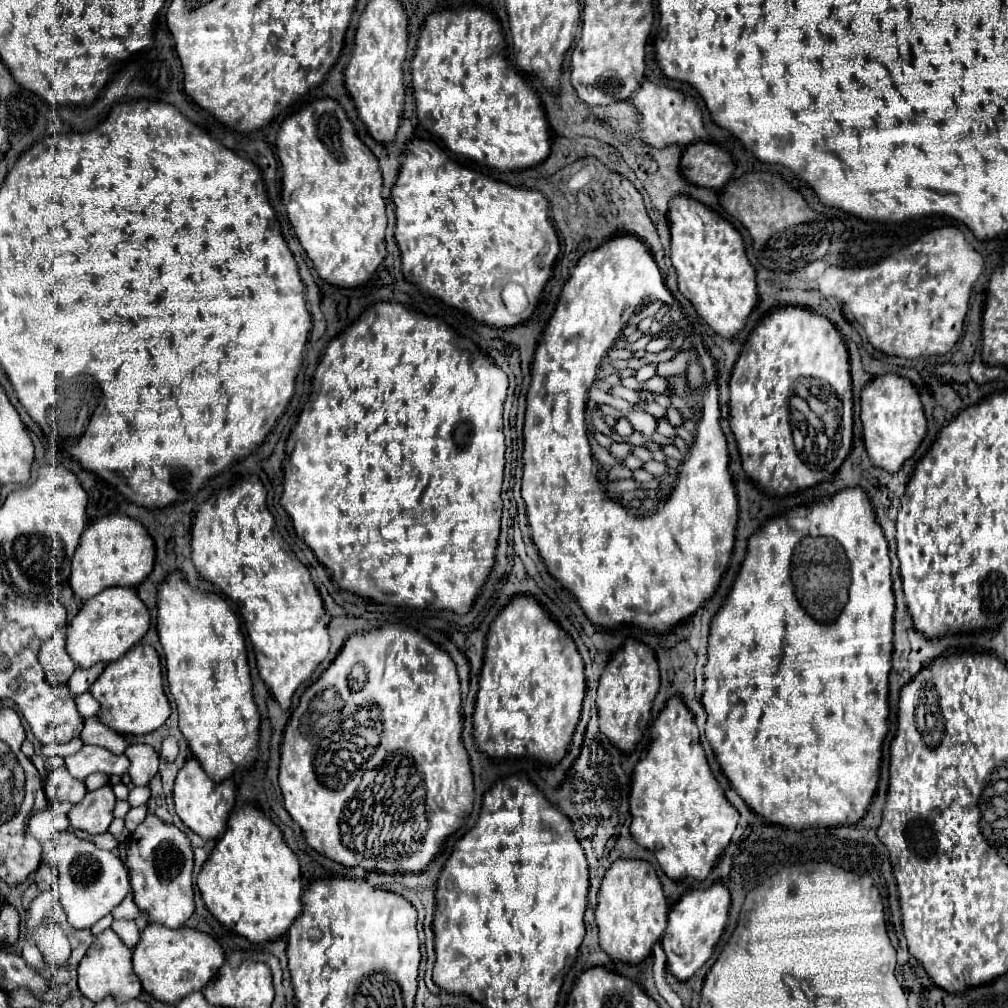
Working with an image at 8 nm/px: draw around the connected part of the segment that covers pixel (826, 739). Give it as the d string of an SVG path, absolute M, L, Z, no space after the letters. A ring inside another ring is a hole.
M842 490L834 494L834 498L815 501L814 505L808 508L806 516L808 520L804 518L804 510L796 510L796 516L794 512L776 516L768 520L768 524L762 526L750 538L748 554L746 554L746 560L742 562L742 568L732 586L732 592L728 594L724 606L718 610L718 614L712 618L712 624L710 624L708 662L704 668L706 678L704 678L704 694L702 694L702 706L708 712L706 738L724 774L732 782L734 790L758 816L764 816L768 824L778 824L792 830L818 828L818 826L852 826L866 814L868 804L872 802L872 796L878 788L882 742L888 734L888 712L890 712L888 710L888 674L892 666L892 634L894 634L894 628L892 628L894 594L892 594L892 578L890 578L888 542L882 534L882 528L878 526L874 518L874 510L870 510L870 502L866 502L866 494L862 494L862 490Z

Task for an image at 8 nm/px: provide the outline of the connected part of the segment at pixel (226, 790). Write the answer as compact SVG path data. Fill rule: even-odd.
M194 758L186 760L184 768L176 776L176 784L174 784L176 814L180 816L184 826L188 826L192 832L202 836L204 840L216 840L224 834L226 820L234 808L234 800L236 800L234 780L226 780L226 782L216 784L214 780L208 778L204 768Z

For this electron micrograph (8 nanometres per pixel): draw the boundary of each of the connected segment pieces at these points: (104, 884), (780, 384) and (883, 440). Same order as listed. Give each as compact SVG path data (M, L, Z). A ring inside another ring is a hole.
M60 834L56 840L54 850L48 854L50 864L58 870L58 892L60 892L60 906L64 908L68 922L76 930L90 928L100 918L112 912L130 892L130 880L126 874L126 866L108 850L96 848L88 840L76 838L70 834Z
M776 308L772 314L768 314L758 328L750 334L746 340L742 354L734 366L732 378L730 378L730 428L736 436L740 454L742 454L742 466L744 472L768 494L794 494L798 490L816 486L824 480L830 480L832 474L838 472L842 462L848 458L852 450L852 436L854 436L854 404L852 404L852 378L850 378L850 360L848 360L848 348L844 340L840 338L838 328L824 316L814 316L806 308ZM790 344L790 352L784 356L784 350L776 354L776 346ZM812 380L816 388L816 406L804 406L796 408L794 400L800 400L796 396L794 388L800 388L800 384ZM818 412L836 412L836 430L830 430L826 420L822 420Z
M898 374L876 376L862 392L862 424L864 424L864 446L874 466L896 474L902 464L912 458L916 448L926 436L926 416L918 396L918 390L910 380Z

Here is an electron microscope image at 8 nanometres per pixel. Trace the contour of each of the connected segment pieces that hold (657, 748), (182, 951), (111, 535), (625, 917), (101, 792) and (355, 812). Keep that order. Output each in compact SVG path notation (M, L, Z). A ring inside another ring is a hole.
M674 696L668 700L666 708L654 720L650 736L648 752L642 754L632 774L632 838L654 852L668 878L680 880L690 876L706 880L730 844L738 812L726 800L706 762L694 716L682 698Z
M150 924L142 930L142 940L134 948L132 964L150 996L164 1004L178 1004L184 996L204 990L224 964L224 952L220 944L204 932L192 928L172 930L162 924Z
M102 516L94 520L72 558L70 586L80 600L90 600L94 594L108 586L128 586L136 588L146 580L154 568L154 540L148 530L130 516Z
M622 860L614 862L602 880L602 890L598 892L598 908L596 908L596 924L600 930L600 948L618 962L624 964L640 964L652 952L652 946L660 942L666 924L668 924L668 900L664 896L662 884L654 872L654 868L644 860Z
M102 786L94 792L86 792L86 796L70 810L70 826L74 830L84 830L90 836L104 834L114 820L114 806L116 798L112 786Z
M387 624L384 628L370 630L364 634L354 634L346 640L344 648L330 664L330 668L310 684L298 708L294 710L280 748L280 788L284 792L284 806L292 820L302 828L304 840L322 856L354 868L360 866L364 870L380 870L384 874L420 874L428 868L428 864L438 856L444 840L454 834L472 812L474 786L472 786L472 770L466 748L462 744L462 698L460 698L460 682L456 674L456 664L450 660L448 652L440 650L436 644L419 631L399 624Z

